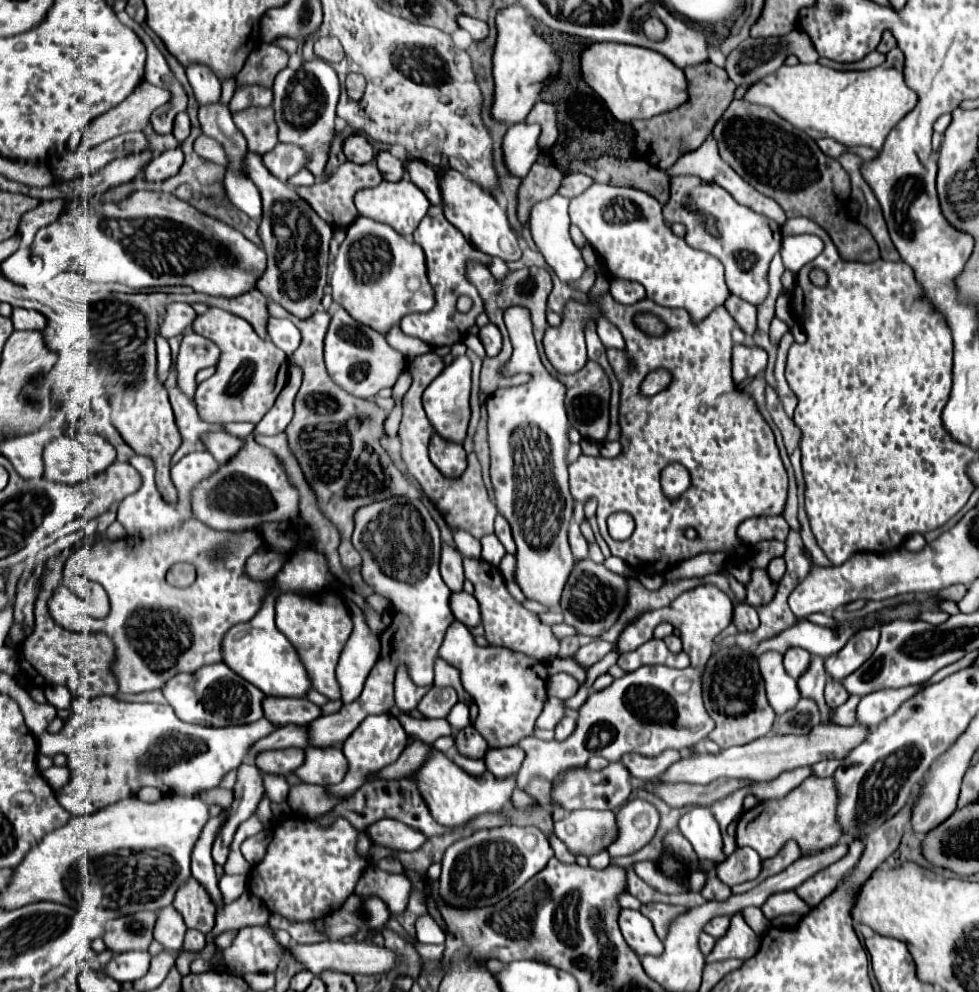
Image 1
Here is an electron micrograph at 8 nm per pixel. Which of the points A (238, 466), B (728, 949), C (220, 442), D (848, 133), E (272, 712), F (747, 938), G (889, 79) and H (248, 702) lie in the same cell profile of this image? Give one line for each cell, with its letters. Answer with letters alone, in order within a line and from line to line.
A
B F
C
D G
E
H

